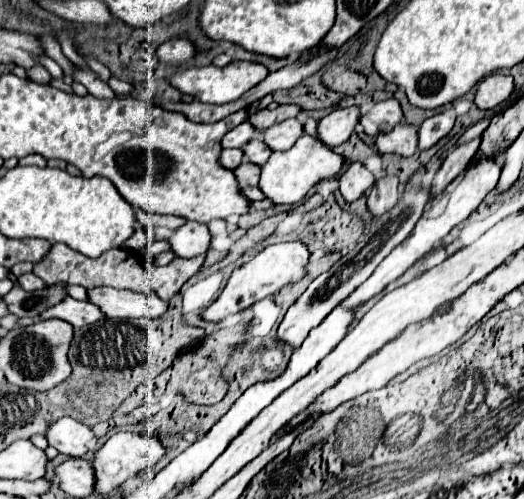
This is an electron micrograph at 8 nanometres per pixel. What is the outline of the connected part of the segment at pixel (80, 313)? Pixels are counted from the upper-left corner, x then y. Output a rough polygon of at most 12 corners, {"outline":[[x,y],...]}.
{"outline":[[66,297],[38,319],[62,319],[72,327],[104,319],[90,301]]}

